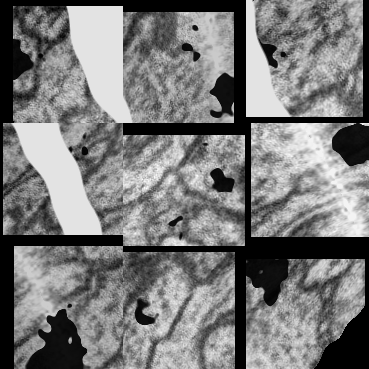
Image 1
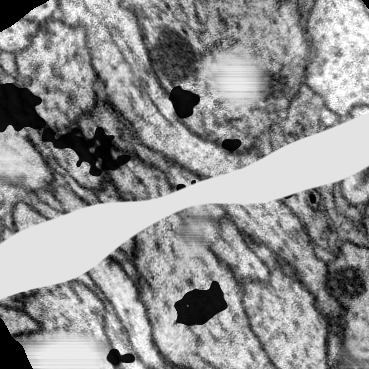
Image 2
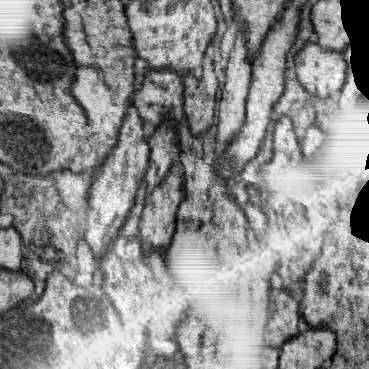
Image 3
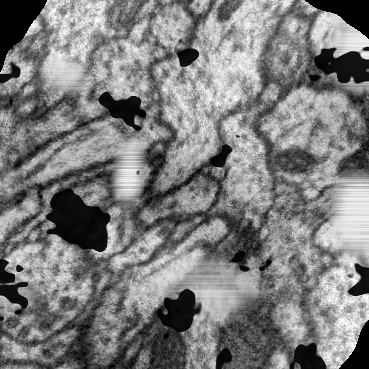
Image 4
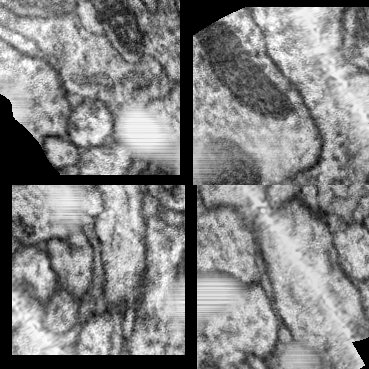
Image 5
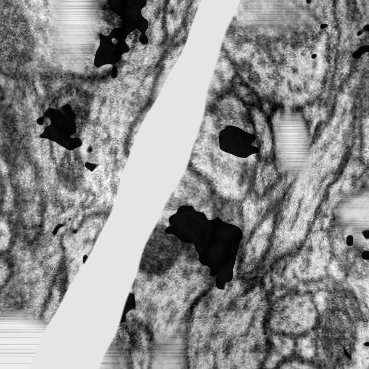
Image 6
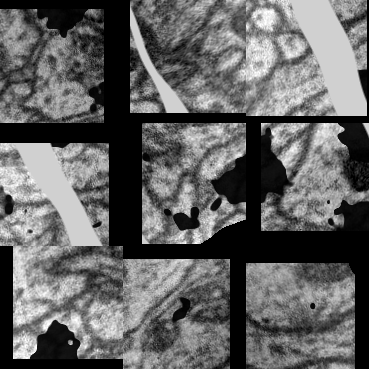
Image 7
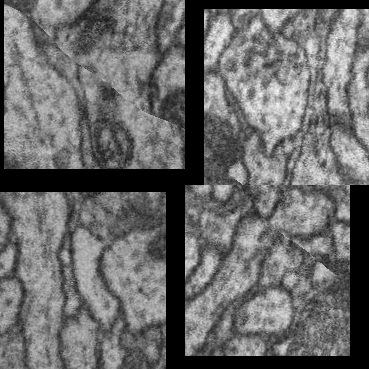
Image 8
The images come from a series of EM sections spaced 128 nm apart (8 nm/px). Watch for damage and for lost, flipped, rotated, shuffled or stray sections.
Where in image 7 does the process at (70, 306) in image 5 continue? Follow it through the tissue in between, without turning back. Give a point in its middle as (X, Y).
(227, 63)

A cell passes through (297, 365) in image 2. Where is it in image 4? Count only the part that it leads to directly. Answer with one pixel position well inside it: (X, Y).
(240, 169)

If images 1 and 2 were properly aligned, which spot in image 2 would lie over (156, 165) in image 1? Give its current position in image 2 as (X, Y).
(308, 265)

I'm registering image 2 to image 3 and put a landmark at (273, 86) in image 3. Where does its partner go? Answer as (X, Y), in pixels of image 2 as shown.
(14, 187)

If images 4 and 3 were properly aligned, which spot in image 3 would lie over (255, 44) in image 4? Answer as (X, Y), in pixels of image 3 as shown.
(200, 364)

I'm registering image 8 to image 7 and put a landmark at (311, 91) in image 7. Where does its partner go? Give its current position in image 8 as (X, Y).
(59, 257)

